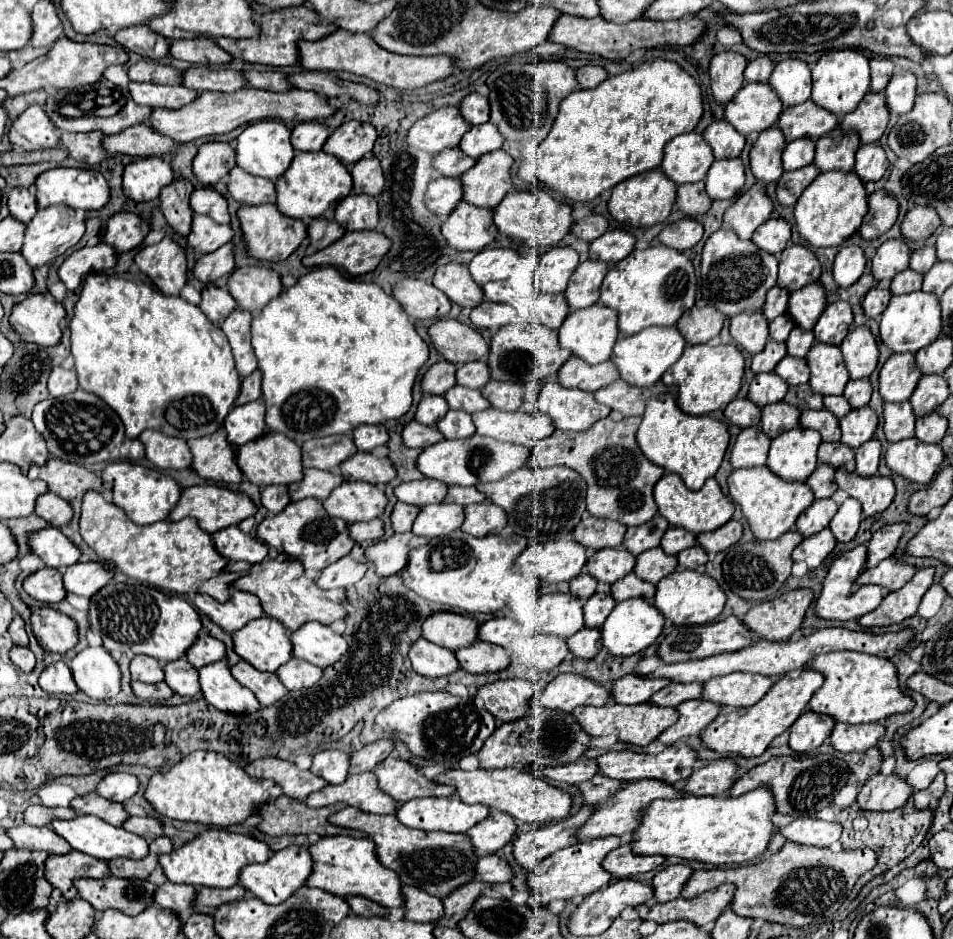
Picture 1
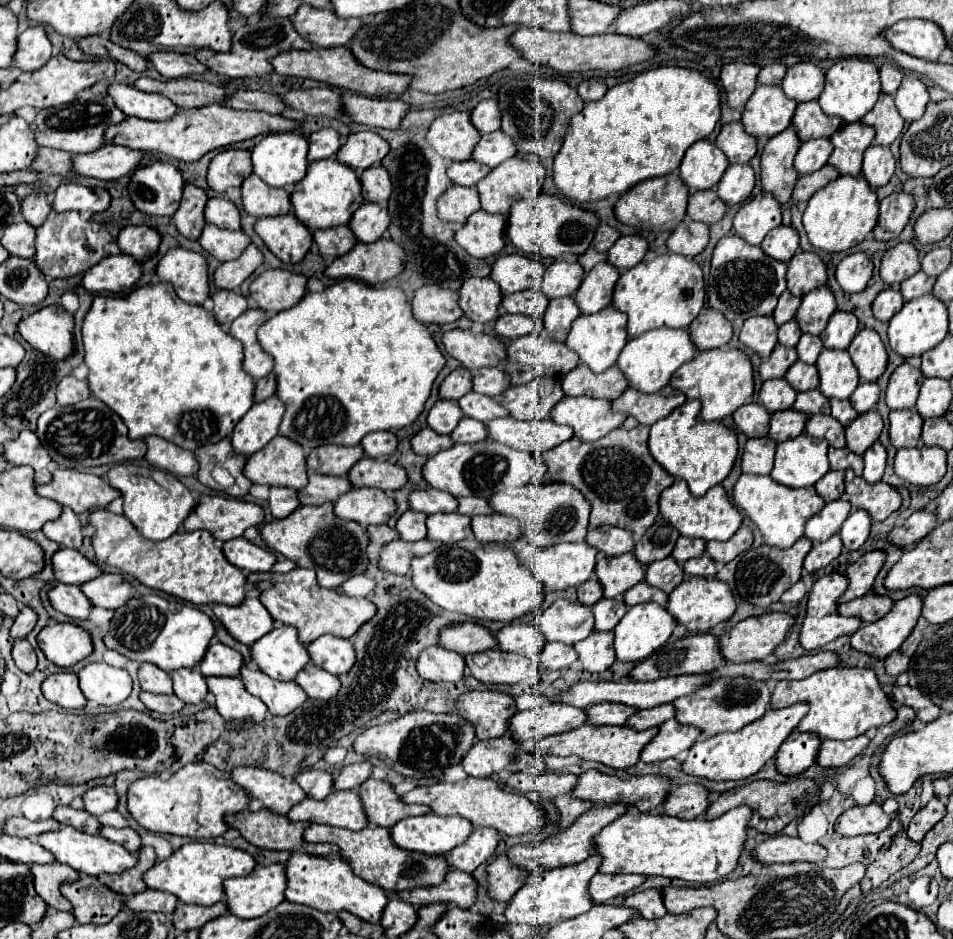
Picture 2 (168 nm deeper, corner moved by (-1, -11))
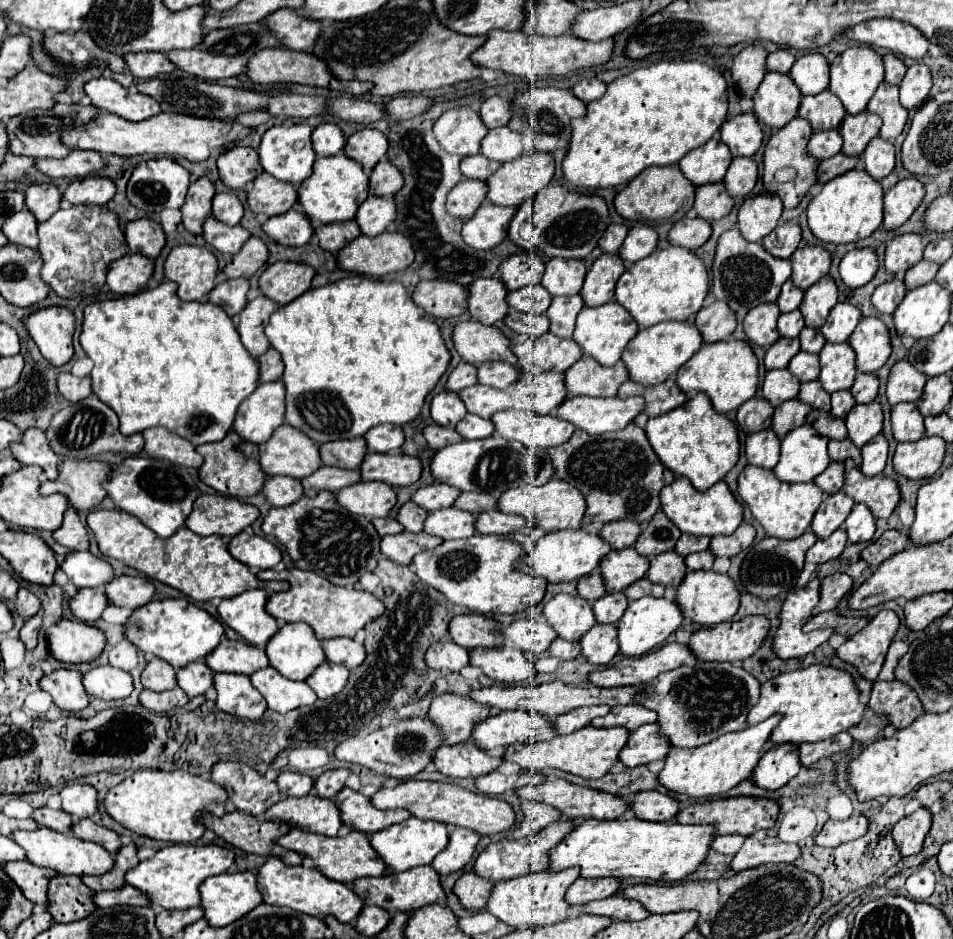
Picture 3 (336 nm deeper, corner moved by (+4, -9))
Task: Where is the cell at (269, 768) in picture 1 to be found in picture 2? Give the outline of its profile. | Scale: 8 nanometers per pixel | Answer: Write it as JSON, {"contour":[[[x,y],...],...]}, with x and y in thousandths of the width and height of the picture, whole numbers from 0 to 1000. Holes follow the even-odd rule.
{"contour":[[[250,816],[241,822],[241,829],[260,843],[262,850],[269,850],[277,860],[288,867],[300,867],[304,858],[321,850],[321,843],[306,831],[296,829],[290,822],[267,816]]]}

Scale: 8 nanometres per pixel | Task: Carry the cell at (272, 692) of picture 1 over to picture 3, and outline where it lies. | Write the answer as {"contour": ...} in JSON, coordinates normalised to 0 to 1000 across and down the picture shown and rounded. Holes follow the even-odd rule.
{"contour":[[[286,711],[270,714],[261,722],[263,722],[263,728],[280,745],[280,754],[295,760],[310,756],[314,752],[324,752],[333,745],[331,737],[320,726],[301,724]]]}

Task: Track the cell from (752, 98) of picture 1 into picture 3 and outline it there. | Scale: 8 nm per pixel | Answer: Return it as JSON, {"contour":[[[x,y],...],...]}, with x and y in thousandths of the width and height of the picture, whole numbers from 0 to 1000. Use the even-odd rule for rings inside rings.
{"contour":[[[807,77],[790,102],[790,121],[799,134],[822,136],[836,121],[841,98],[826,79]]]}

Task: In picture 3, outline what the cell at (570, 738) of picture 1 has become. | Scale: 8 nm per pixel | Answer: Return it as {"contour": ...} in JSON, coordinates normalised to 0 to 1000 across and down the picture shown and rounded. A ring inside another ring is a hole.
{"contour":[[[496,788],[484,792],[467,792],[456,801],[454,807],[461,822],[473,829],[490,829],[490,826],[507,826],[515,820],[522,820],[530,809],[524,805],[515,805],[511,799],[501,797]]]}

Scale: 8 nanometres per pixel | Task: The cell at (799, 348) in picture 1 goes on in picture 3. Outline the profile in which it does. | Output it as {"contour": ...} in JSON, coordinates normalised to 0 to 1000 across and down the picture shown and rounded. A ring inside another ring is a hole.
{"contour":[[[843,349],[838,356],[838,362],[841,362],[841,373],[845,373],[849,377],[859,377],[859,373],[866,366],[864,356],[859,351],[853,351],[853,349]]]}

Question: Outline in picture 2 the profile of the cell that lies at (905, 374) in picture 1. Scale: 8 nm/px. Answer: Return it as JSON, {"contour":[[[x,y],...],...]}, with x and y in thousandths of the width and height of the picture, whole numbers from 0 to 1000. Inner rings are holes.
{"contour":[[[953,386],[944,388],[932,407],[932,415],[930,415],[930,430],[934,437],[946,437],[946,435],[959,435],[963,417],[965,417],[965,409],[967,409],[970,400],[963,392],[955,390]]]}

